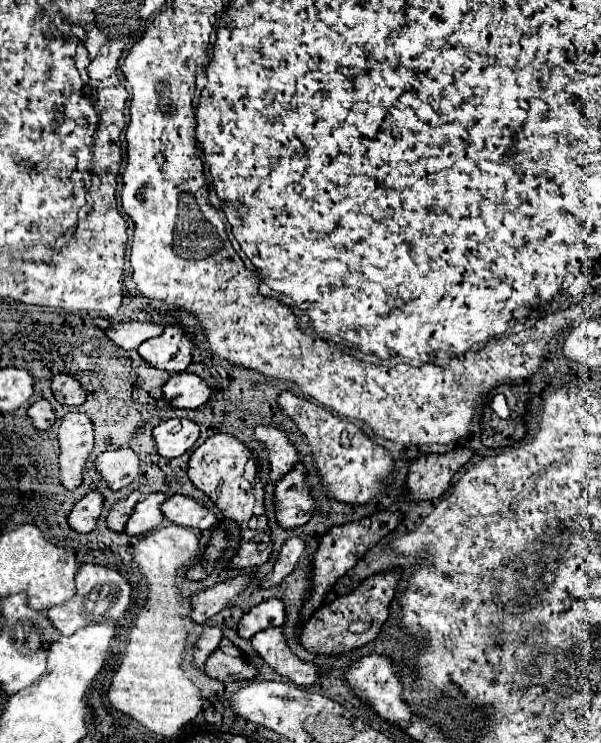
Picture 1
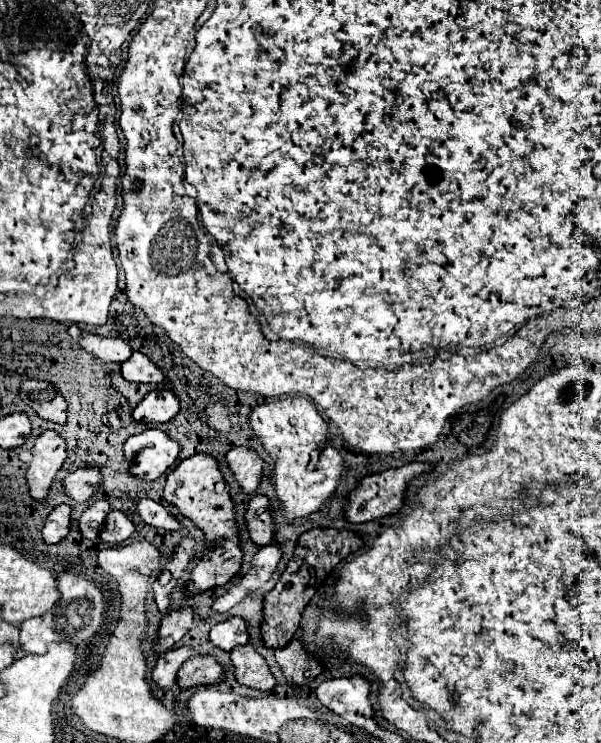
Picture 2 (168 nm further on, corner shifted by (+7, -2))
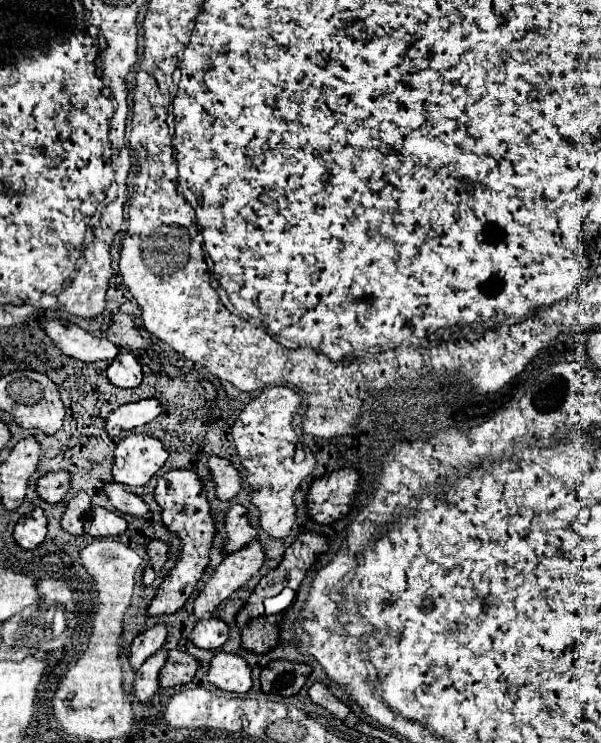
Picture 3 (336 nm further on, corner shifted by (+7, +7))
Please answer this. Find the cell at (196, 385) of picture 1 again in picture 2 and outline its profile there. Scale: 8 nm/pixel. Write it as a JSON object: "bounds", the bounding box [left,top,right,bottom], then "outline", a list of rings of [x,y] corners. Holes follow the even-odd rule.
{"bounds":[131,391,179,423],"outline":[[[151,391],[131,413],[135,423],[167,423],[179,411],[173,391]]]}

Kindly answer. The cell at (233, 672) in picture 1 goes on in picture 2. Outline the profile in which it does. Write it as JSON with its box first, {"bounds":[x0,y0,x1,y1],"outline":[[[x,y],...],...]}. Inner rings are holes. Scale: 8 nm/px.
{"bounds":[177,655,223,689],"outline":[[[193,655],[177,671],[177,685],[181,689],[219,683],[221,679],[223,679],[223,667],[215,661],[215,657],[209,655]]]}

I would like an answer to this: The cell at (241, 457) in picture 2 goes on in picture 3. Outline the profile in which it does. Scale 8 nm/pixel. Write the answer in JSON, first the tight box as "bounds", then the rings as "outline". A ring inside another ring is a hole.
{"bounds":[209,456,243,500],"outline":[[[211,456],[209,468],[213,472],[213,482],[217,484],[217,496],[221,500],[231,500],[233,496],[237,496],[243,490],[241,472],[227,458]]]}

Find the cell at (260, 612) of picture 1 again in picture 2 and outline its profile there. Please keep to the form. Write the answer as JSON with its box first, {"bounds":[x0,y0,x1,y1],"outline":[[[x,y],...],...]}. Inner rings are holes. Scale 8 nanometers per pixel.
{"bounds":[209,617,249,651],"outline":[[[231,617],[223,623],[217,623],[211,631],[209,631],[209,641],[223,649],[223,651],[231,651],[237,645],[245,645],[249,641],[247,635],[247,625],[243,619],[239,617]]]}

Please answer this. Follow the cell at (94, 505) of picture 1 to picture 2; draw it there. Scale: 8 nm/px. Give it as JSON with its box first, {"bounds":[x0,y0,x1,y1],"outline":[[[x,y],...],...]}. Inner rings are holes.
{"bounds":[41,505,71,545],"outline":[[[59,505],[49,513],[49,517],[41,529],[41,537],[43,537],[43,541],[47,541],[47,545],[59,543],[63,537],[67,537],[69,513],[71,513],[71,509],[67,505]]]}

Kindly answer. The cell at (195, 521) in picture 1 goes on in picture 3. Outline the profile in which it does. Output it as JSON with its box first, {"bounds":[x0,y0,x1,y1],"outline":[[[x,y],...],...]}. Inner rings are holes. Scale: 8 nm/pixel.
{"bounds":[105,484,149,516],"outline":[[[105,484],[105,492],[107,492],[111,504],[115,506],[115,510],[121,514],[145,516],[149,512],[149,504],[141,496],[121,488],[119,484]]]}

